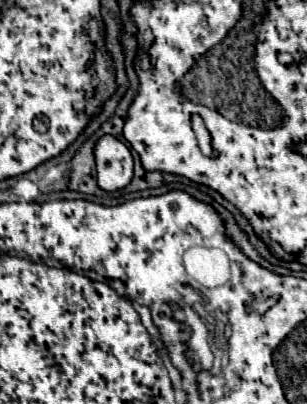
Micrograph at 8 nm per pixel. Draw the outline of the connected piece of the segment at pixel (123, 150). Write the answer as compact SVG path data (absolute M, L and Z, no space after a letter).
M103 136L95 146L95 162L97 162L97 182L103 190L107 192L121 190L121 188L105 188L109 186L109 180L105 184L105 176L123 174L123 166L127 166L127 184L131 182L133 158L131 158L129 148L121 140L113 136Z

